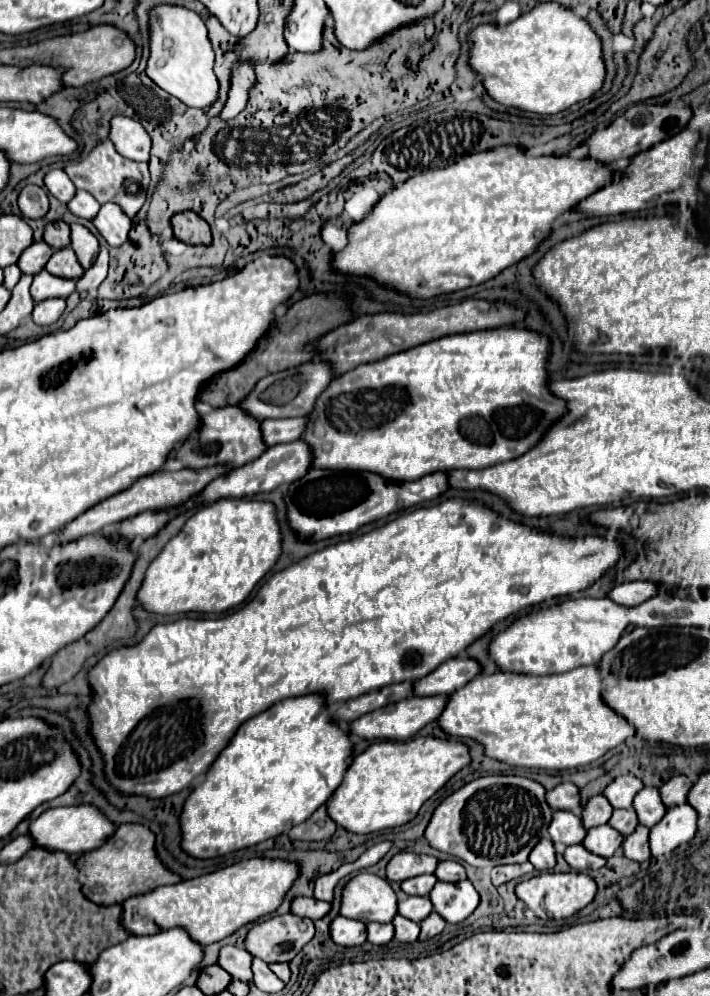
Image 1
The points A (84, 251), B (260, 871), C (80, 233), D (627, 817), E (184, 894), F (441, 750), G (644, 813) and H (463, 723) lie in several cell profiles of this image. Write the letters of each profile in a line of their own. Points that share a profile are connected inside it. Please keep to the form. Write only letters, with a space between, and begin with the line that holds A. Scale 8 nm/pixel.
A C
B E
D
F
G
H

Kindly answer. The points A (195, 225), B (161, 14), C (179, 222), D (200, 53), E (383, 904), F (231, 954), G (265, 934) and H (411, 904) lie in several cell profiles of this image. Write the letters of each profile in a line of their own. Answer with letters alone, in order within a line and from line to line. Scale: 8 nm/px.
A C
B D
E
F
G
H

